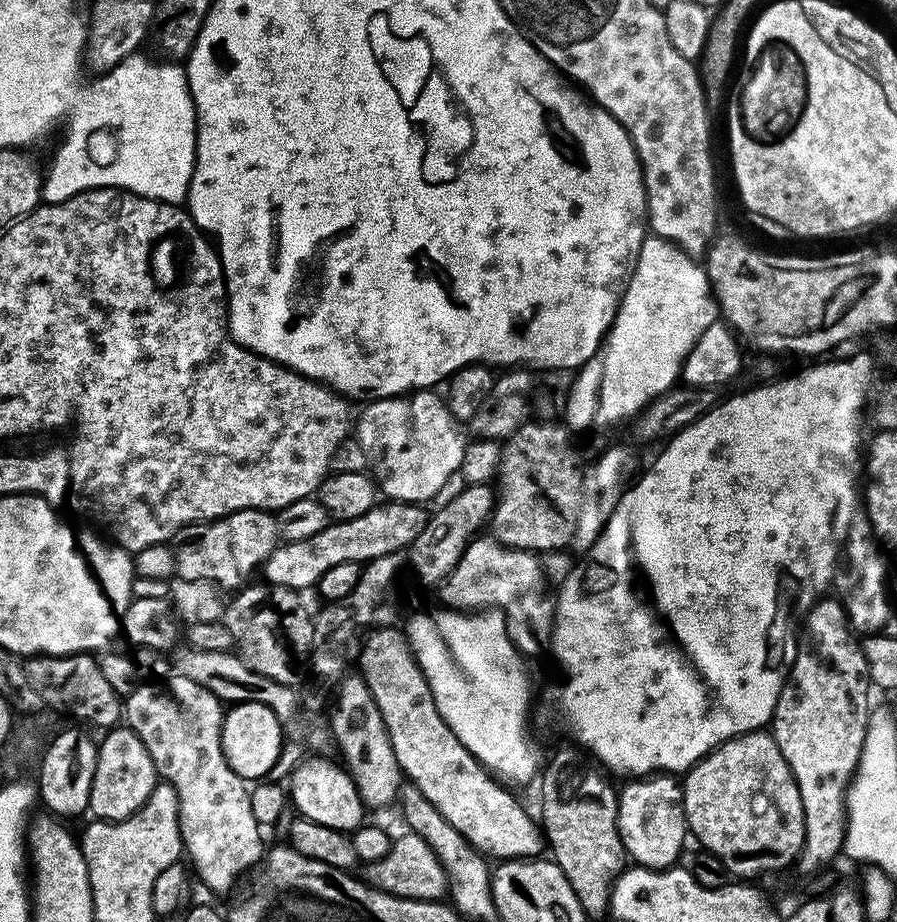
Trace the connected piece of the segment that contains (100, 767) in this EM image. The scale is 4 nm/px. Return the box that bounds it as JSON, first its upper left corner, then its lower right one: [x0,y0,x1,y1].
[88,726,158,822]

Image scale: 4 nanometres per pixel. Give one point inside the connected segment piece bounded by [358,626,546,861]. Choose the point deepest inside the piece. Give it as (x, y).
(432, 758)

